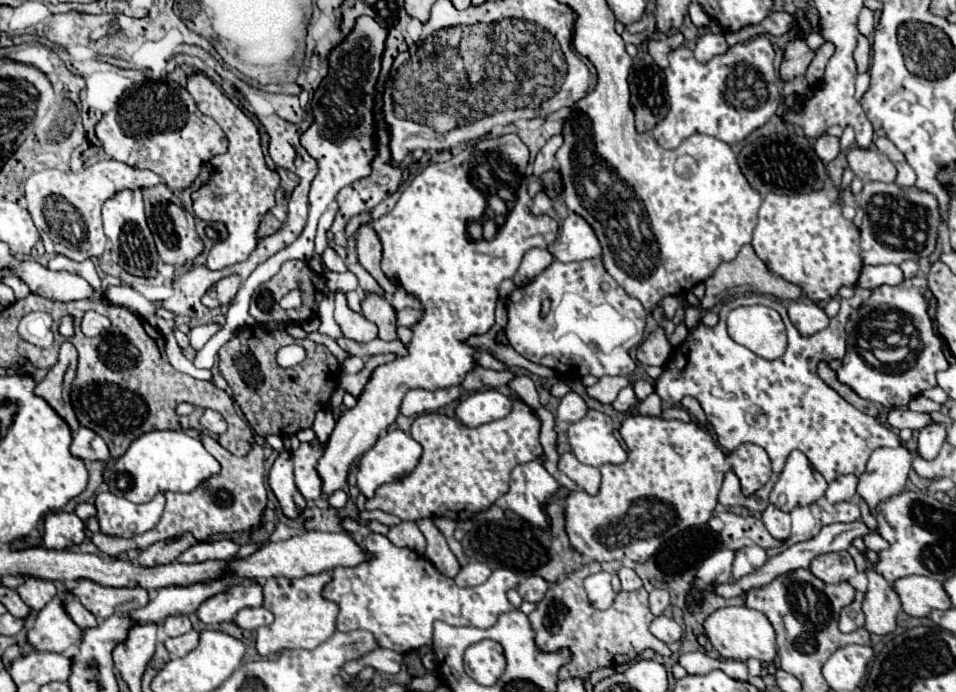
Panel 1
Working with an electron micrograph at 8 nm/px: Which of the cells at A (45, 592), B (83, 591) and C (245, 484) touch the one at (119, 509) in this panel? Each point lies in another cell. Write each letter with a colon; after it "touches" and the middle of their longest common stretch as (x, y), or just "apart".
A: apart
B: apart
C: touches (142, 532)

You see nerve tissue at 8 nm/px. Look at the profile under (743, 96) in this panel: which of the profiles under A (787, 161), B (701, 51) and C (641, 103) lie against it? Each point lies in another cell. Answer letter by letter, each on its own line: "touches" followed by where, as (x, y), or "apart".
A: touches (758, 128)
B: touches (708, 60)
C: touches (668, 102)

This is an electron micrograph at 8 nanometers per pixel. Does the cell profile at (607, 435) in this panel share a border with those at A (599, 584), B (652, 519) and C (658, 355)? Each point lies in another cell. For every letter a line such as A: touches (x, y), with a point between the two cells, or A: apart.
A: apart
B: touches (616, 464)
C: apart

